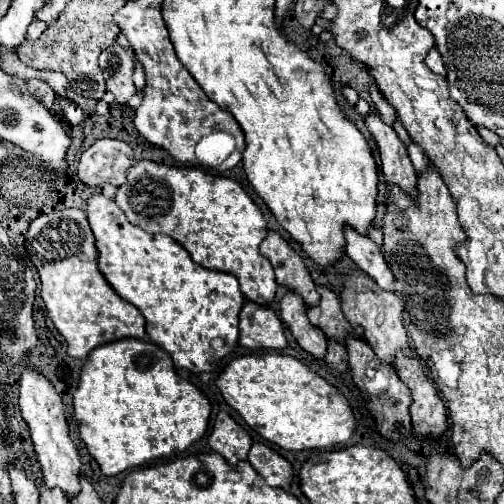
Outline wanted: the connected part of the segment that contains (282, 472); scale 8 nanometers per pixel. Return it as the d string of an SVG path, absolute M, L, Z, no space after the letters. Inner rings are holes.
M254 442L248 454L248 462L266 480L266 484L278 486L284 490L290 488L290 482L294 476L292 464L284 456L280 456L276 450L272 450L270 446L262 442Z

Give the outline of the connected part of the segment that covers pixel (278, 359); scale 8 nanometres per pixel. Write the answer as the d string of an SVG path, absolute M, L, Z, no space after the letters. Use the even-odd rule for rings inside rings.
M258 352L238 356L222 370L216 386L226 404L234 408L254 432L284 450L334 448L350 440L358 428L350 400L304 362L286 354Z

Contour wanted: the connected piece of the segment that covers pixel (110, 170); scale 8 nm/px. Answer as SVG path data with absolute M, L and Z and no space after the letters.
M96 140L82 152L78 162L78 178L88 186L114 184L120 186L126 180L126 170L134 162L134 152L128 142L122 140Z

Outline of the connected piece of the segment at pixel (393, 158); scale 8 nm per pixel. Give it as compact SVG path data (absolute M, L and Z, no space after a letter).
M370 112L366 116L366 126L378 144L382 172L386 176L386 182L398 184L400 188L406 188L408 194L416 196L416 182L418 182L416 170L414 170L408 150L406 150L404 142L400 140L400 136L396 134L394 126L386 124L378 112Z

